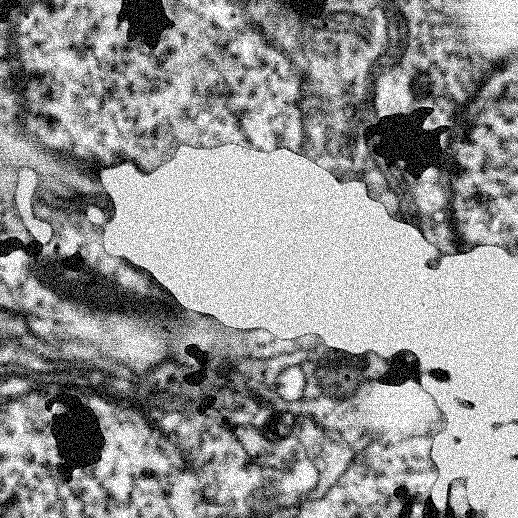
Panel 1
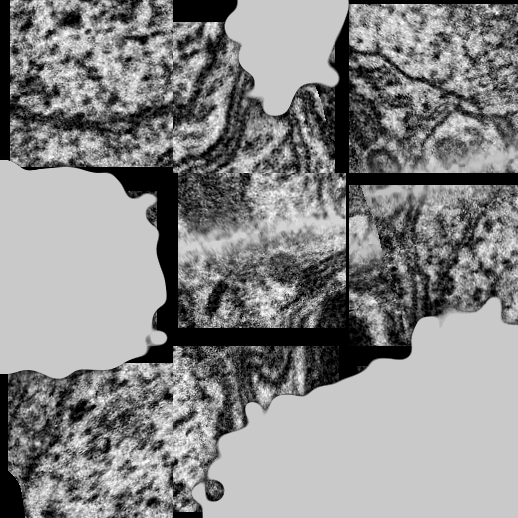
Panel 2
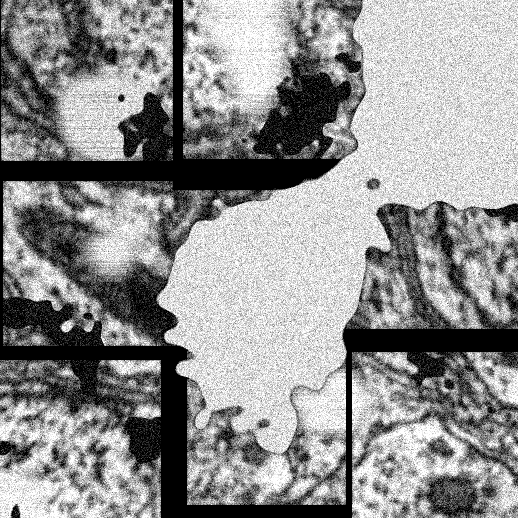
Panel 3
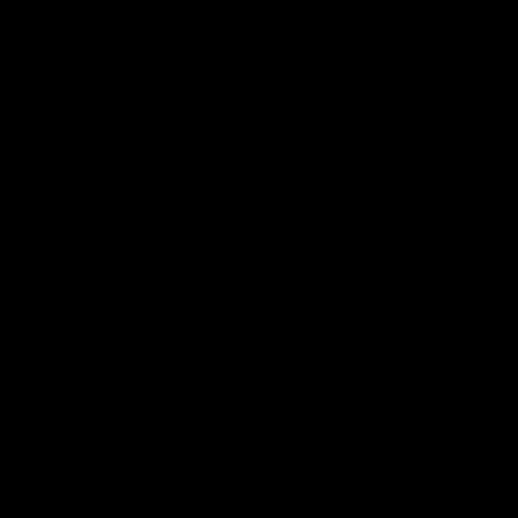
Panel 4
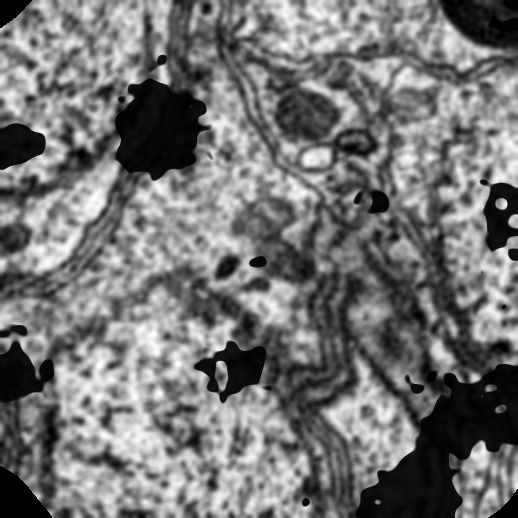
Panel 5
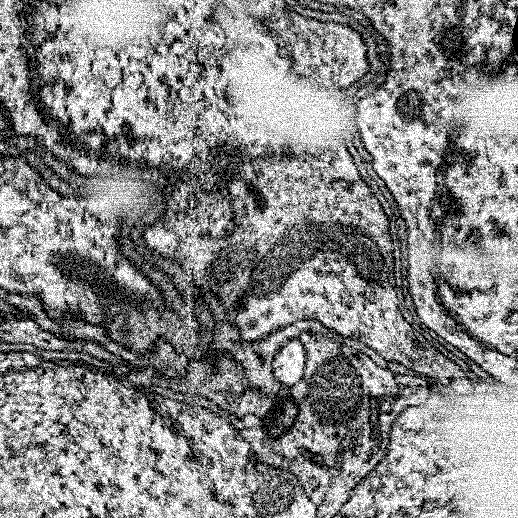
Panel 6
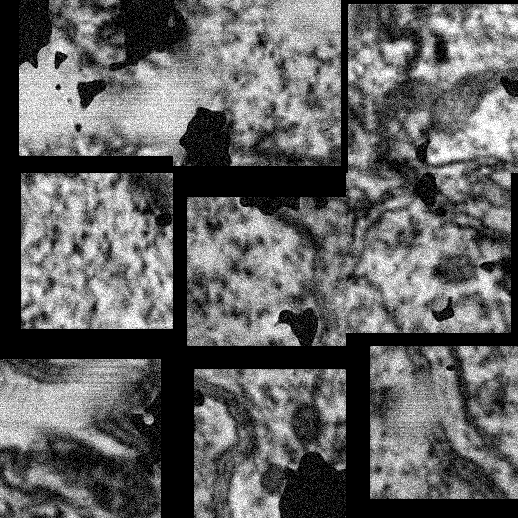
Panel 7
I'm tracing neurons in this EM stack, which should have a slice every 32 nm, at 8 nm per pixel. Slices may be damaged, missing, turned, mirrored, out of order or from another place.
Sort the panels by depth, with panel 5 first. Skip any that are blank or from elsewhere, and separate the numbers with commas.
5, 7, 6, 1, 2, 3

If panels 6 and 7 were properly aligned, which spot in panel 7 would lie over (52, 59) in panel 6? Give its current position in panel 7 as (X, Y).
(215, 68)

